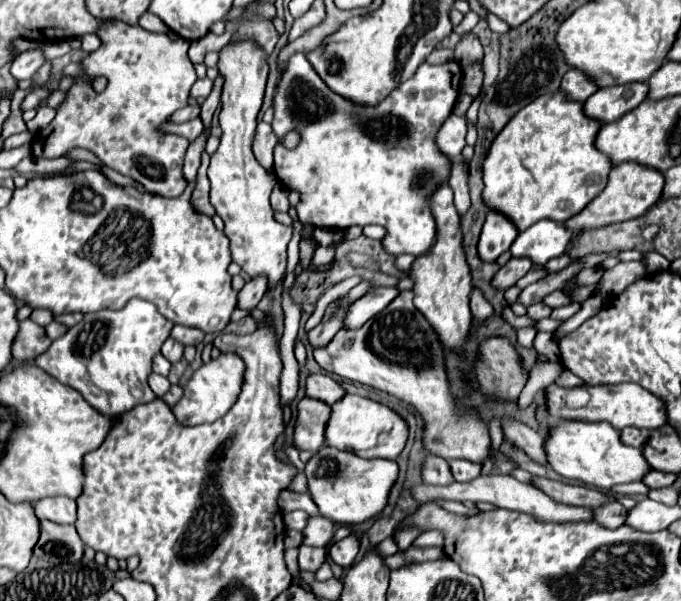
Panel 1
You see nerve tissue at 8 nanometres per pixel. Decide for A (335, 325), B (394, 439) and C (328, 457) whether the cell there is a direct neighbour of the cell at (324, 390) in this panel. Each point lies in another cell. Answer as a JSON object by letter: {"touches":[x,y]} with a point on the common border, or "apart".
{"A":"apart","B":{"touches":[339,400]},"C":"apart"}

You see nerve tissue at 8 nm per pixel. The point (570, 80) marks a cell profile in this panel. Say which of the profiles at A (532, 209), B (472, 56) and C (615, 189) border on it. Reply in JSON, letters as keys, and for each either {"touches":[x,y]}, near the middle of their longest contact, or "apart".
{"A":{"touches":[569,97]},"B":"apart","C":"apart"}

